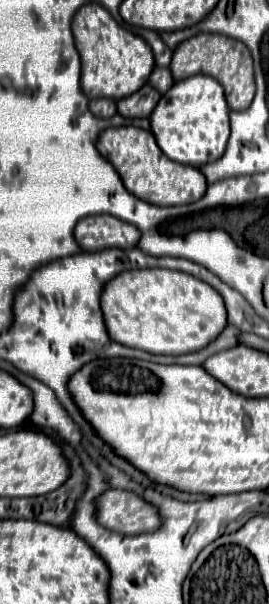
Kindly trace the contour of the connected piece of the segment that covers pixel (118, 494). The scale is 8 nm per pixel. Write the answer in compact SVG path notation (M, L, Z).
M105 490L95 500L97 522L119 534L143 534L161 526L155 506L127 490Z

